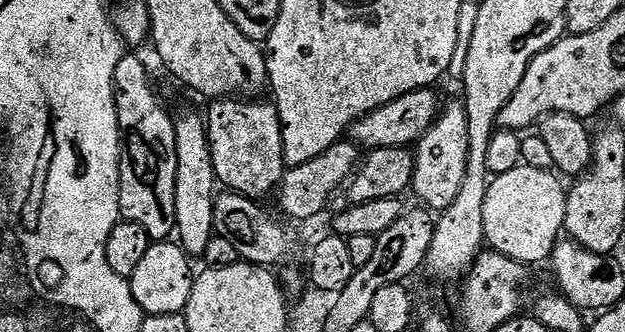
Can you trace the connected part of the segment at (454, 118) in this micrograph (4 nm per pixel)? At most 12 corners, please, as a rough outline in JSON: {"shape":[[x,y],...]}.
{"shape":[[466,105],[441,109],[414,152],[413,195],[443,212],[468,166]]}

